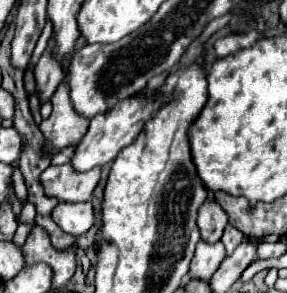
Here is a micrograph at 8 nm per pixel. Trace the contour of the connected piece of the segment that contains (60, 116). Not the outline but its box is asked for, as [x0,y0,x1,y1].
[39,80,89,154]

